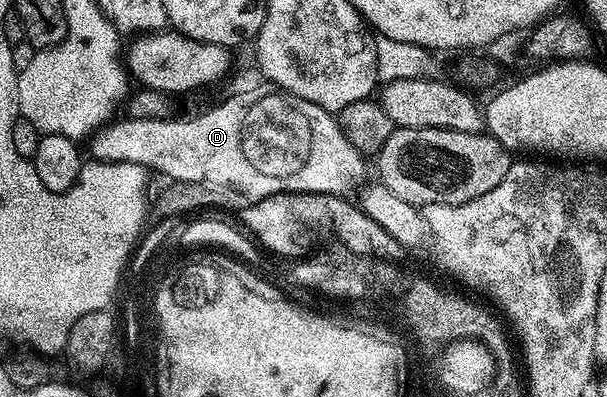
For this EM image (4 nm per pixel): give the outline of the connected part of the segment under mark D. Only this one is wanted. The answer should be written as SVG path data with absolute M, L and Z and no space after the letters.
M235 91L220 105L215 105L212 109L197 114L196 117L179 117L176 121L171 121L172 119L162 117L133 119L124 116L123 121L112 120L106 125L100 125L91 133L89 143L91 143L92 154L90 156L96 161L105 163L137 163L148 171L156 169L157 172L164 173L167 176L165 178L171 181L202 183L207 187L228 185L243 197L249 193L266 193L267 196L278 193L307 193L307 161L305 161L305 171L301 165L301 169L295 169L291 173L291 181L289 181L289 175L267 175L261 169L251 167L251 161L245 155L245 119L253 109L253 105L255 101L241 101L241 91Z

